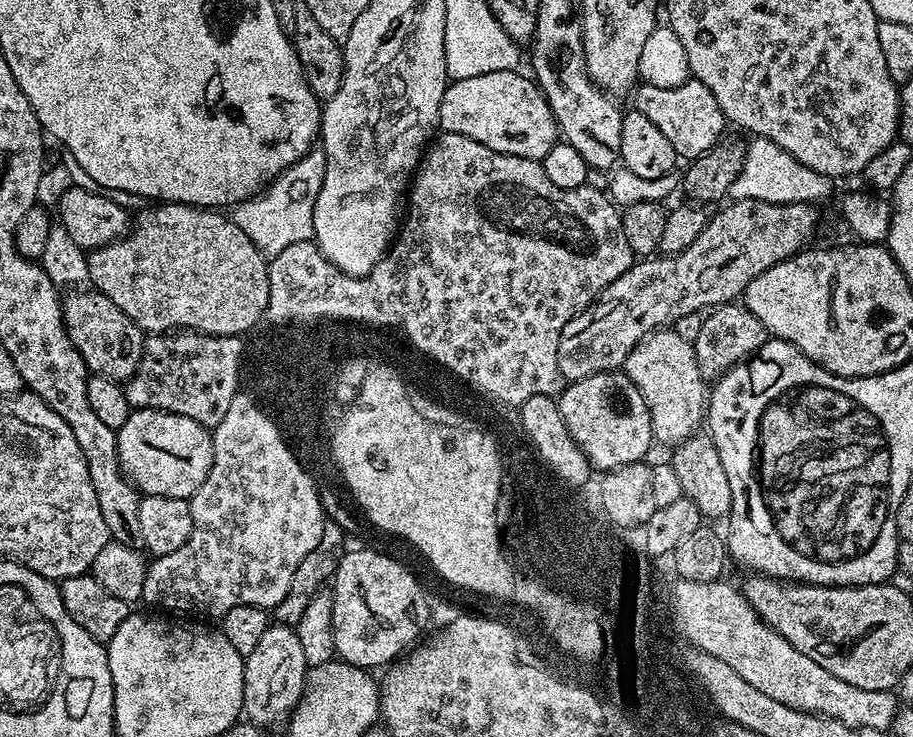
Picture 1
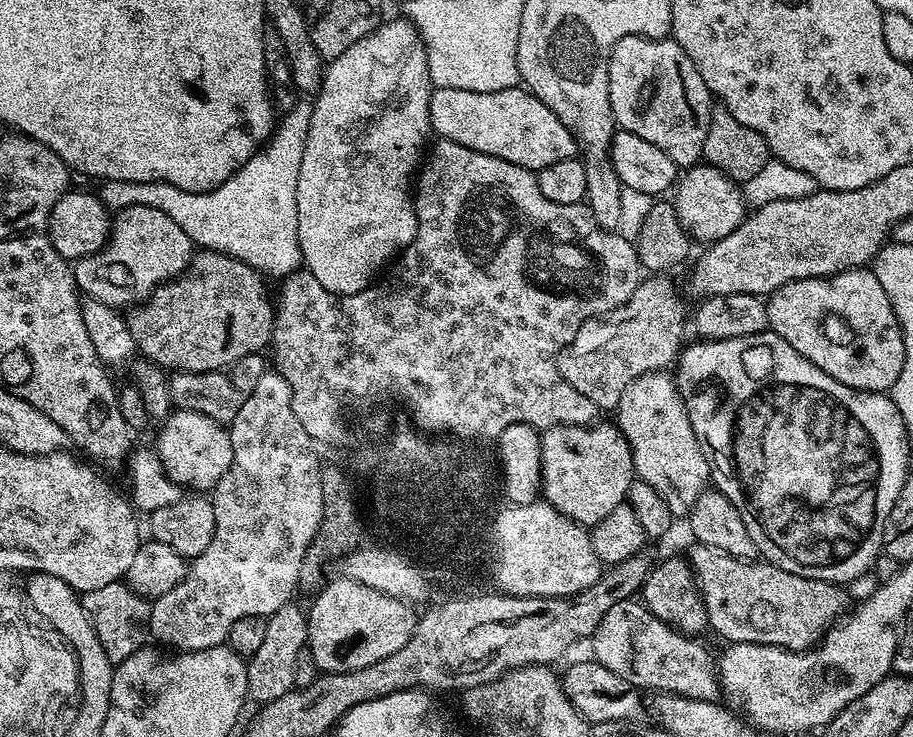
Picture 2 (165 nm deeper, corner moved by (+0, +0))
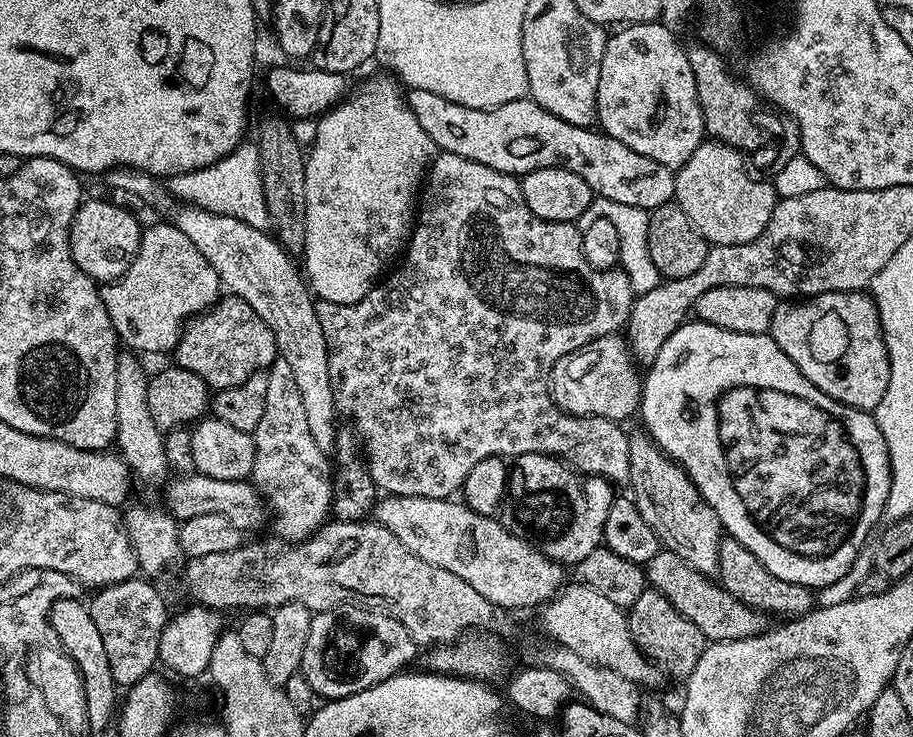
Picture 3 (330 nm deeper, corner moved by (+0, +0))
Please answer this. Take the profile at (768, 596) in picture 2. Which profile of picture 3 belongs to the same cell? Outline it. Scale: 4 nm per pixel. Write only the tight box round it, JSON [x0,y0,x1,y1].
[646,550,769,642]

